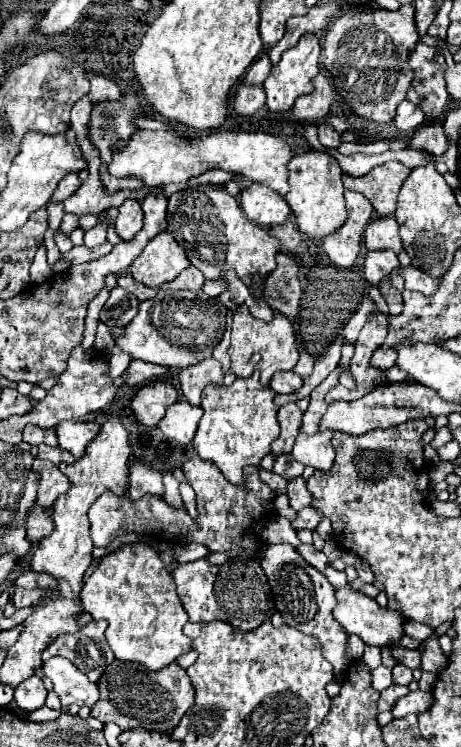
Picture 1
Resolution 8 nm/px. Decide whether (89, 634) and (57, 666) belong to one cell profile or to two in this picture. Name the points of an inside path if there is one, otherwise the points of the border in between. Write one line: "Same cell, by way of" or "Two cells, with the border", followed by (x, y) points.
Two cells, with the border (43, 661), (47, 661), (56, 655), (65, 657), (80, 669), (82, 673), (85, 673), (92, 683), (97, 683)

